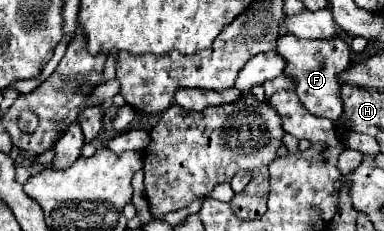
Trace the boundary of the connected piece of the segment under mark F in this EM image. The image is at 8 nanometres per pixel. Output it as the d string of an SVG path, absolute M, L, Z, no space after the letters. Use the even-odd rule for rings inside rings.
M284 34L278 38L278 54L286 60L284 74L288 74L294 80L294 90L300 98L300 102L306 106L308 112L330 118L332 122L338 122L342 114L342 102L340 102L340 74L346 72L352 66L352 50L342 40L309 40L296 38L294 34Z

